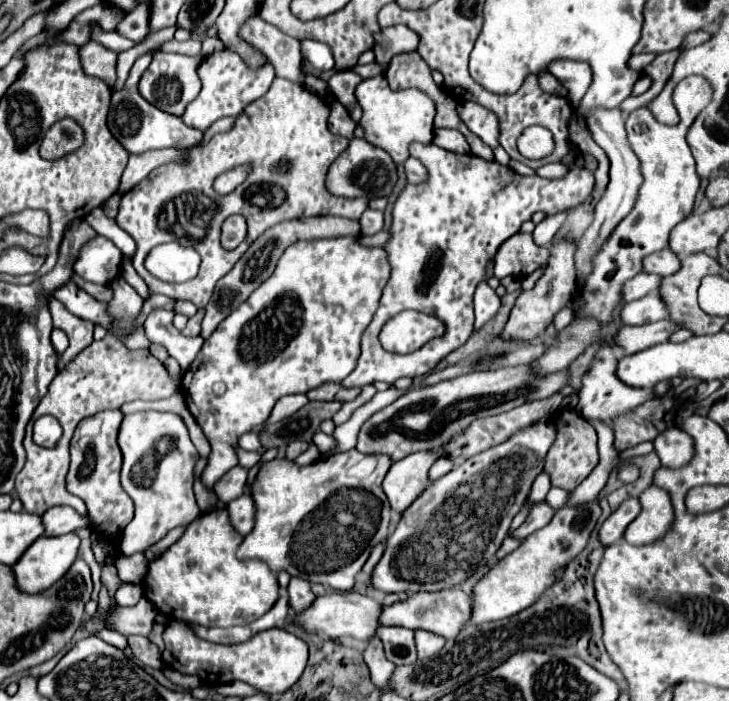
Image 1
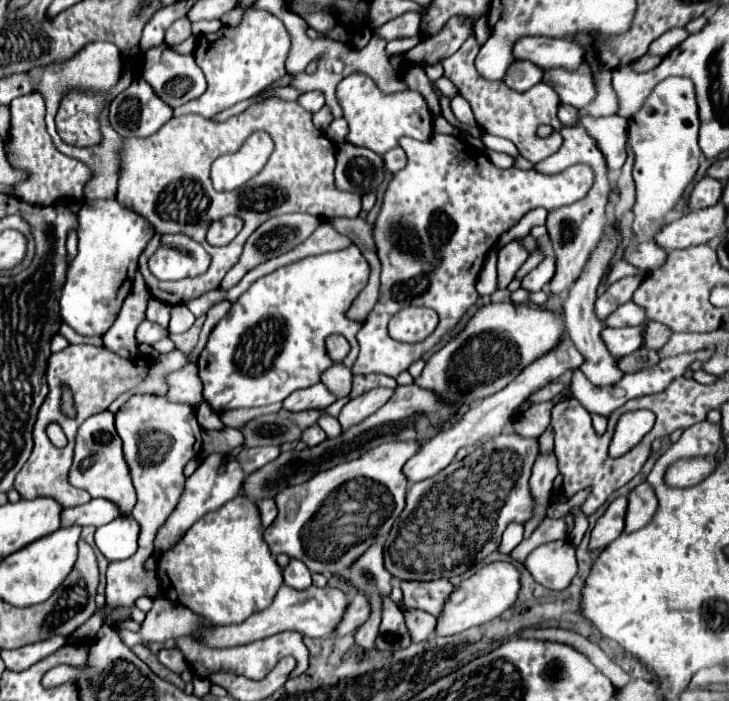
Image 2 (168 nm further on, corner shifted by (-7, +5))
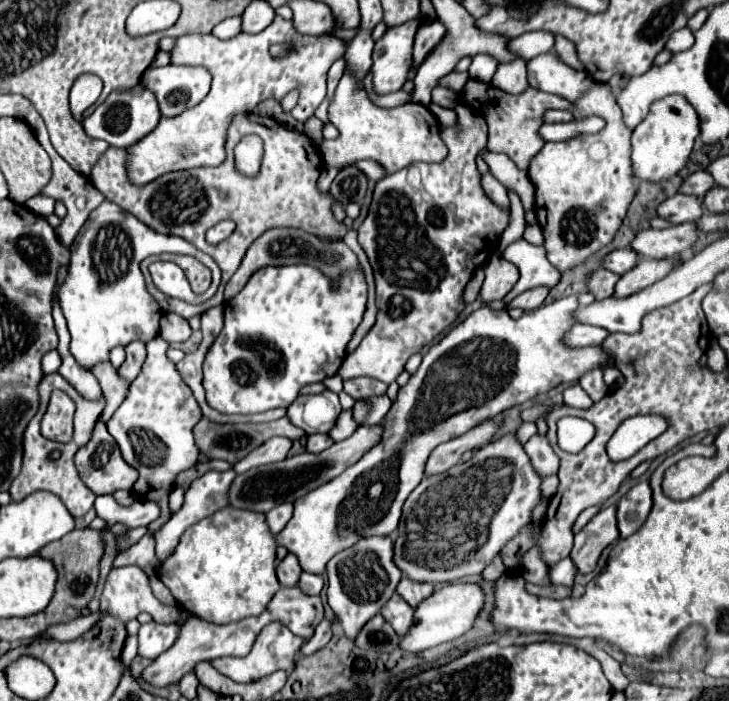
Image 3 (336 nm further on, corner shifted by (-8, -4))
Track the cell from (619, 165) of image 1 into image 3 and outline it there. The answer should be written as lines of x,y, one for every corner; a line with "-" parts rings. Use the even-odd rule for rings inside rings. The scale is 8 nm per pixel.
545,53
529,59
527,71
529,71
531,87
545,93
559,95
569,103
575,103
593,85
593,77
589,73
571,69
555,53

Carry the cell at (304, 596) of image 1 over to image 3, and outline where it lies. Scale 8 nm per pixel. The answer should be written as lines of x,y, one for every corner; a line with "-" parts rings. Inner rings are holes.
291,553
283,561
277,563
277,579
283,587
295,587
299,583
301,573
303,573
303,569
301,569
297,557

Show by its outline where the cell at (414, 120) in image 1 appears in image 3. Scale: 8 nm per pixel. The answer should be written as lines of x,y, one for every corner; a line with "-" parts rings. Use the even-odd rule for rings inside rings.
349,69
341,77
329,105
329,121
339,129
339,139
323,141
321,145
321,157
327,167
341,169
343,165
351,165
355,161
373,159
381,163
387,173
395,173
413,161
439,163
447,157
447,147
439,135
440,125
425,105
405,103
395,109
375,107
369,101
365,87
355,81

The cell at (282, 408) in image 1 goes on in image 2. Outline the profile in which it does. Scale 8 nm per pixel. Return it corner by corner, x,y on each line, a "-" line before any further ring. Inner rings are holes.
314,384
310,388
304,388
302,392
292,392
284,400
284,408
290,412
326,410
334,402
336,402
336,398
330,394
330,390
324,384

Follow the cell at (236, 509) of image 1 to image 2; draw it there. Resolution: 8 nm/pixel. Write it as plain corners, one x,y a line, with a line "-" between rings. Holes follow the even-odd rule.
266,498
266,500
258,500
256,506
258,506
260,516
262,516
262,526
268,528
268,526
274,522
274,518
278,516
278,508
276,508
274,500
270,500
270,498

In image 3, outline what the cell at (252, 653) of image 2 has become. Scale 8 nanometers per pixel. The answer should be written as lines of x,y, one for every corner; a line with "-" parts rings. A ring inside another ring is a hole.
267,625
267,629
263,629
263,633
259,635
259,641
255,641
249,655
245,655
245,657
221,657
221,659
211,661
211,665
219,673
223,673
225,677
229,677
237,683
251,683
251,681
259,681
259,679
267,677
267,673
273,673
277,669
283,669
283,671
291,673
295,669
295,655
299,653
303,643
305,643
305,639
293,635
287,627

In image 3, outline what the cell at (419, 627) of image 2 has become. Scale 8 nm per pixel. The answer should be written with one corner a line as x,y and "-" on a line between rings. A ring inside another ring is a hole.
397,593
383,607
381,615
391,623
391,627
399,633
399,637
405,637
409,629
415,625
415,611

